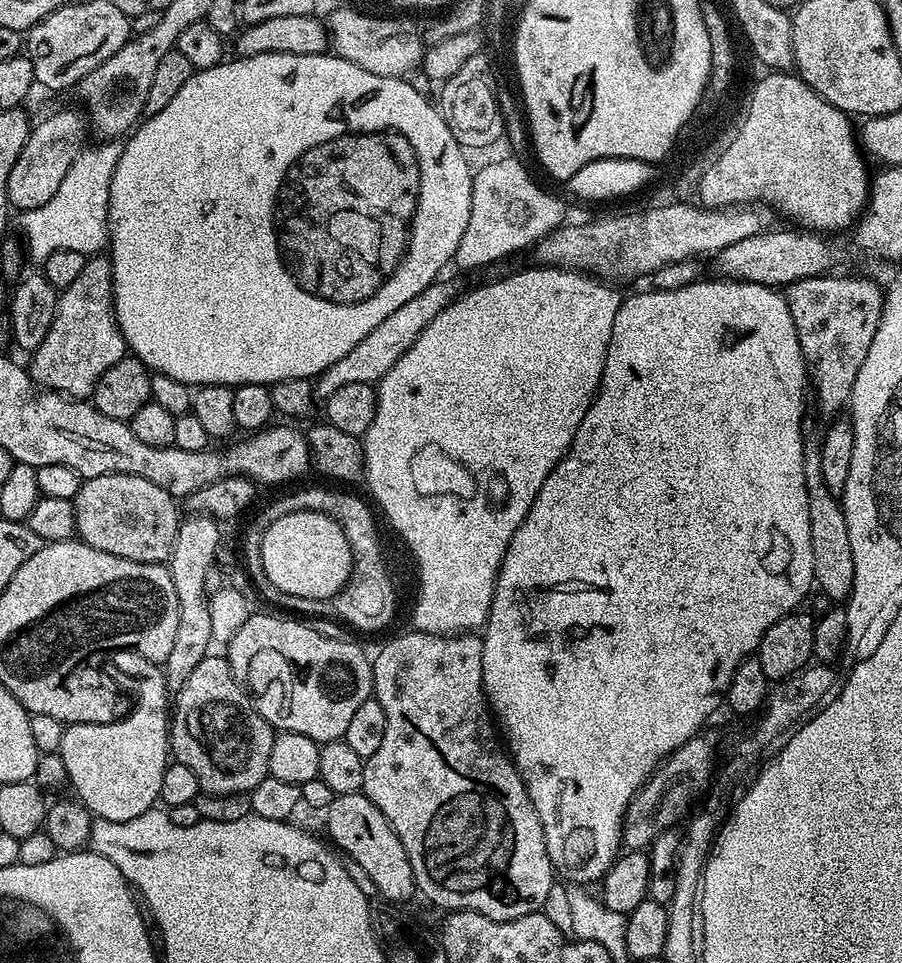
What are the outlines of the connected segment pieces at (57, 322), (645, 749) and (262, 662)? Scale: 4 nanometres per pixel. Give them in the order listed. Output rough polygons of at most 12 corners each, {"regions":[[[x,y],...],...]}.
{"regions":[[[85,259],[31,353],[39,387],[69,398],[129,351],[112,262]],[[783,291],[625,295],[488,706],[557,877],[814,588]],[[249,615],[226,659],[273,729],[328,744],[372,660],[300,618]]]}

